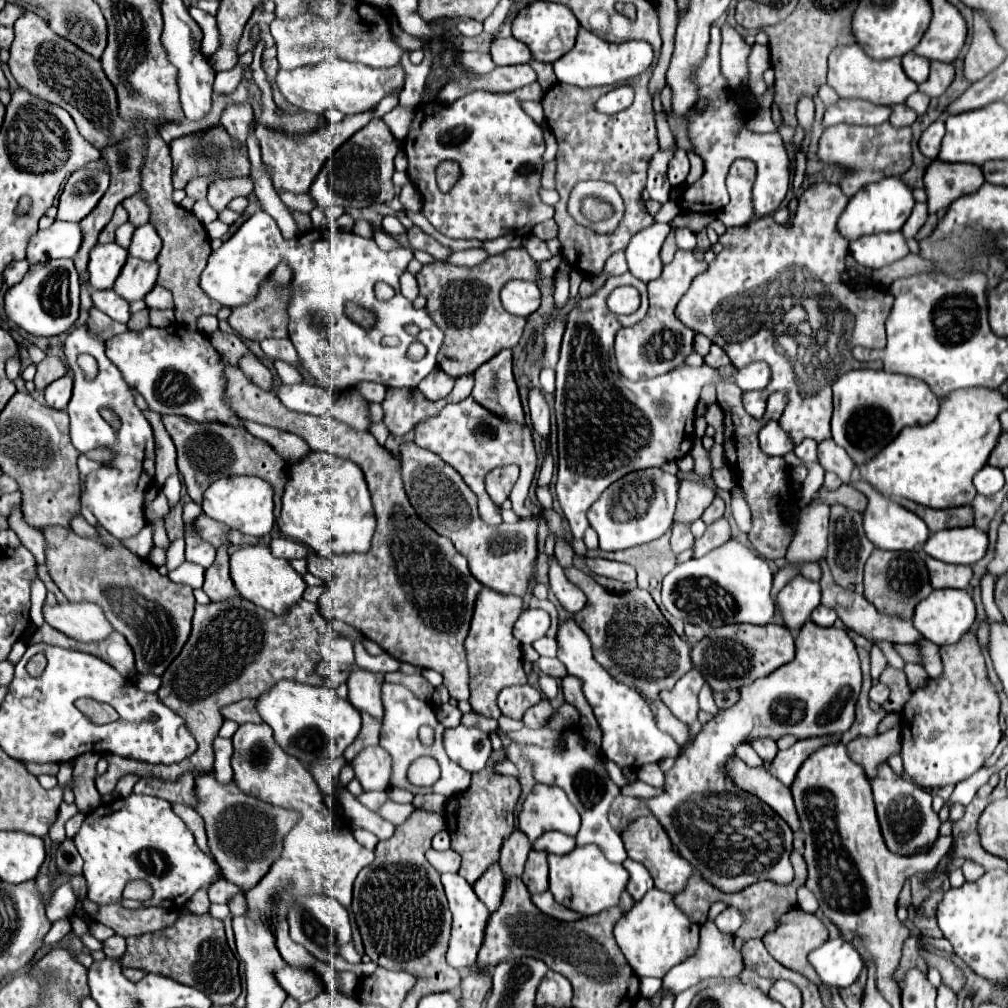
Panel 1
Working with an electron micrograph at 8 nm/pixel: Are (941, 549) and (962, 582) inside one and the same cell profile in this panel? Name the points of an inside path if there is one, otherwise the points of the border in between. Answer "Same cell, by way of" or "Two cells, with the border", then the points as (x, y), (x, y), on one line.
Two cells, with the border (922, 553), (926, 553), (928, 556), (931, 556), (936, 560), (941, 560), (942, 562), (947, 562), (948, 564), (970, 565)

